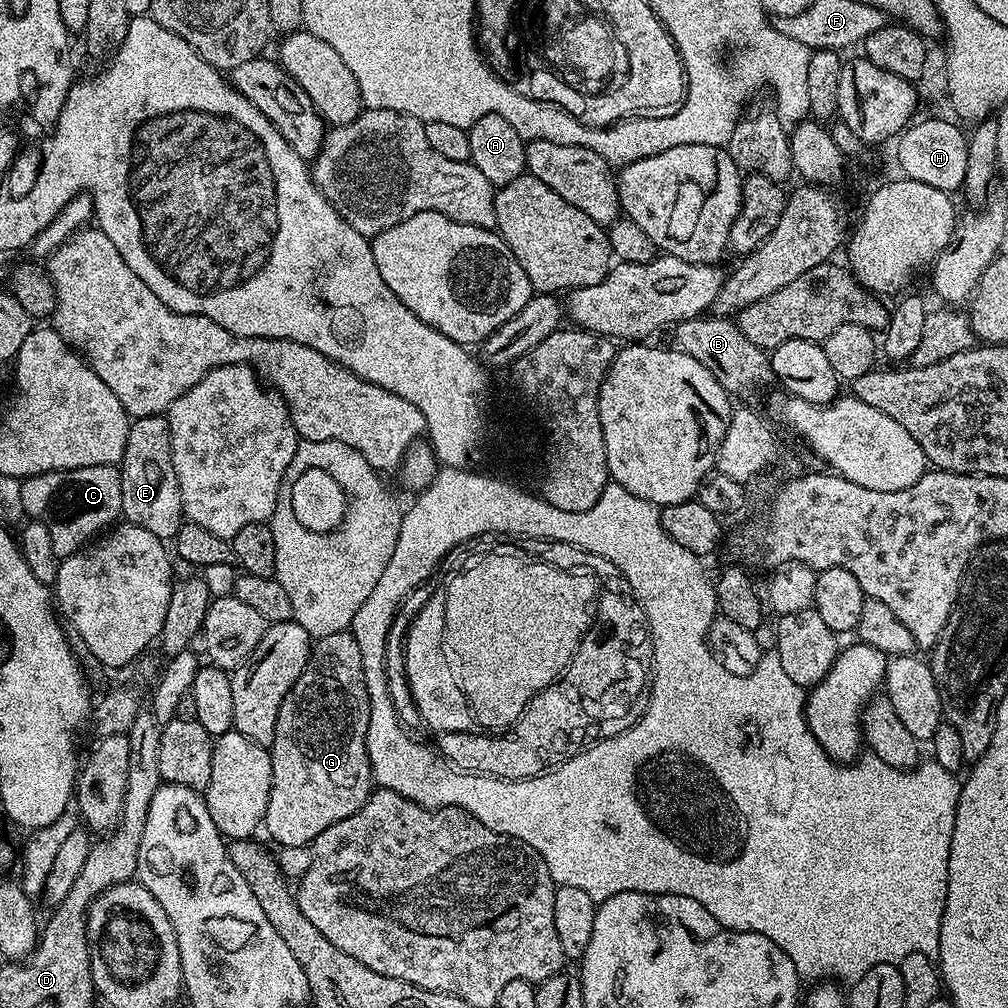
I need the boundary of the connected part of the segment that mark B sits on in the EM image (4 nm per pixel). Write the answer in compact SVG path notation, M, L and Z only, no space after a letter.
M711 314L695 316L692 320L683 320L675 325L675 347L681 352L698 358L706 370L718 378L718 382L730 394L736 394L743 388L752 388L755 384L764 384L773 379L772 361L769 353L763 348L754 346L746 334L742 334L739 323L732 318L721 318Z

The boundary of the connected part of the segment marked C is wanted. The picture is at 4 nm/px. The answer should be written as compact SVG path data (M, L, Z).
M114 464L43 472L27 477L20 489L25 517L46 526L50 532L50 543L54 545L54 554L61 558L79 552L93 538L111 529L122 516L122 478L119 467Z

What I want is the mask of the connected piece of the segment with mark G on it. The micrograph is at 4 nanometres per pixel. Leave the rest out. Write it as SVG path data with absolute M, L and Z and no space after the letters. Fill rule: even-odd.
M351 631L330 634L329 636L319 637L312 645L312 653L308 659L306 670L294 682L292 691L286 694L282 706L278 710L278 718L274 726L274 738L270 745L270 755L272 757L272 785L270 786L270 802L264 815L263 827L268 828L268 832L284 848L300 848L311 845L312 841L322 834L334 822L342 822L342 818L350 818L357 810L367 802L369 796L374 791L374 781L372 779L372 767L370 758L366 750L366 730L370 726L370 698L366 690L364 681L364 671L362 670L362 650L358 650L358 642L354 642Z

